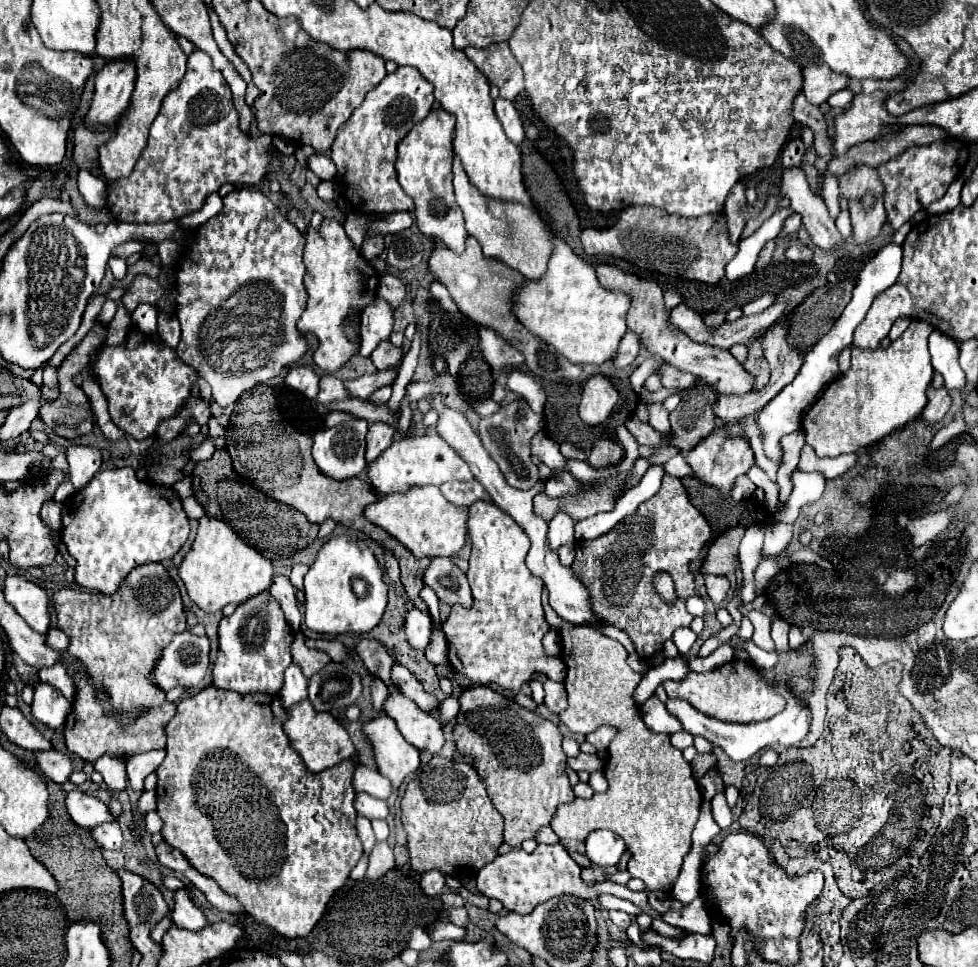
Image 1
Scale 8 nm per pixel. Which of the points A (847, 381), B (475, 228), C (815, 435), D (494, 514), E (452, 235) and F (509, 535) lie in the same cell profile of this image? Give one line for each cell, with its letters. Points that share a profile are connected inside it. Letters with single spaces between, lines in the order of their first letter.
A C
B
D F
E

